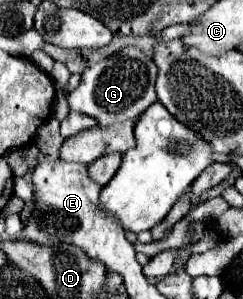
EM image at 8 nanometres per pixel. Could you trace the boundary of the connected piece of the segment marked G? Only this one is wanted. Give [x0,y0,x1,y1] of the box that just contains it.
[68,46,158,126]

